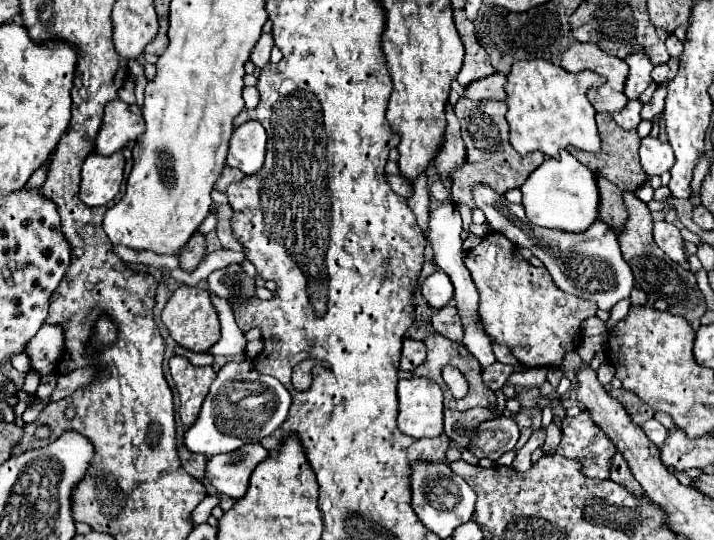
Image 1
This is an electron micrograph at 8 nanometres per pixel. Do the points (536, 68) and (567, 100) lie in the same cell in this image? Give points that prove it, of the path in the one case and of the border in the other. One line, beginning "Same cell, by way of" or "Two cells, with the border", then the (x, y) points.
Same cell, by way of (553, 83)

